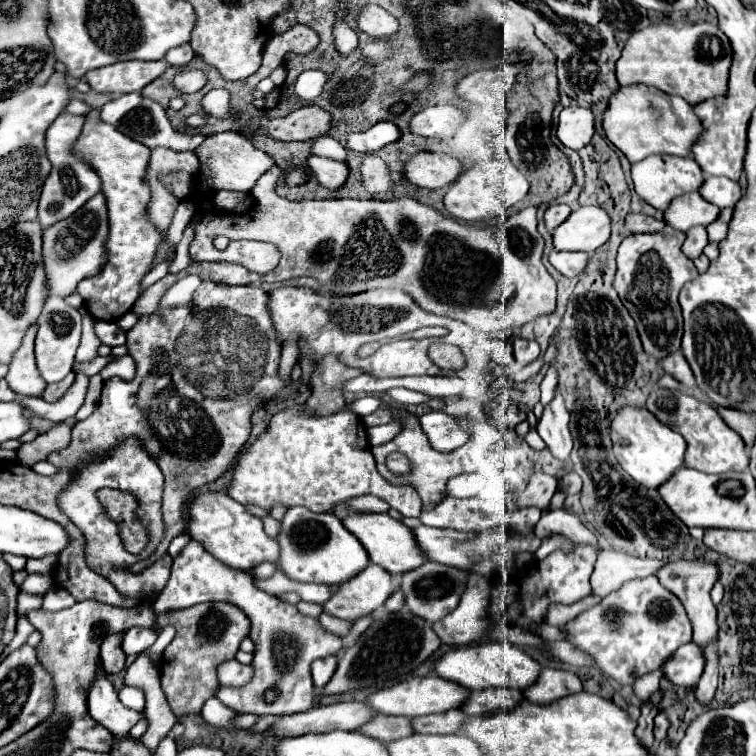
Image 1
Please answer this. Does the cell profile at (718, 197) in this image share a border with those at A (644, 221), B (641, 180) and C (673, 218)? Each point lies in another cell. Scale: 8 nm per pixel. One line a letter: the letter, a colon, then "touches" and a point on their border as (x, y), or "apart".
A: apart
B: touches (701, 184)
C: touches (709, 201)

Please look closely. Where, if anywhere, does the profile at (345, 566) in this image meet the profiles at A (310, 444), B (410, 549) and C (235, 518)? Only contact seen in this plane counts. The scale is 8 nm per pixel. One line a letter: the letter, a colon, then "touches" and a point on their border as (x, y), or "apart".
A: touches (309, 509)
B: touches (357, 539)
C: touches (278, 553)

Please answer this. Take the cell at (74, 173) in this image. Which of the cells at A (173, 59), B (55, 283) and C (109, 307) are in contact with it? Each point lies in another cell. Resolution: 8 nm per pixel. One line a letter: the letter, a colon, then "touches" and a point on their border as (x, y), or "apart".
A: apart
B: touches (74, 211)
C: touches (85, 160)

